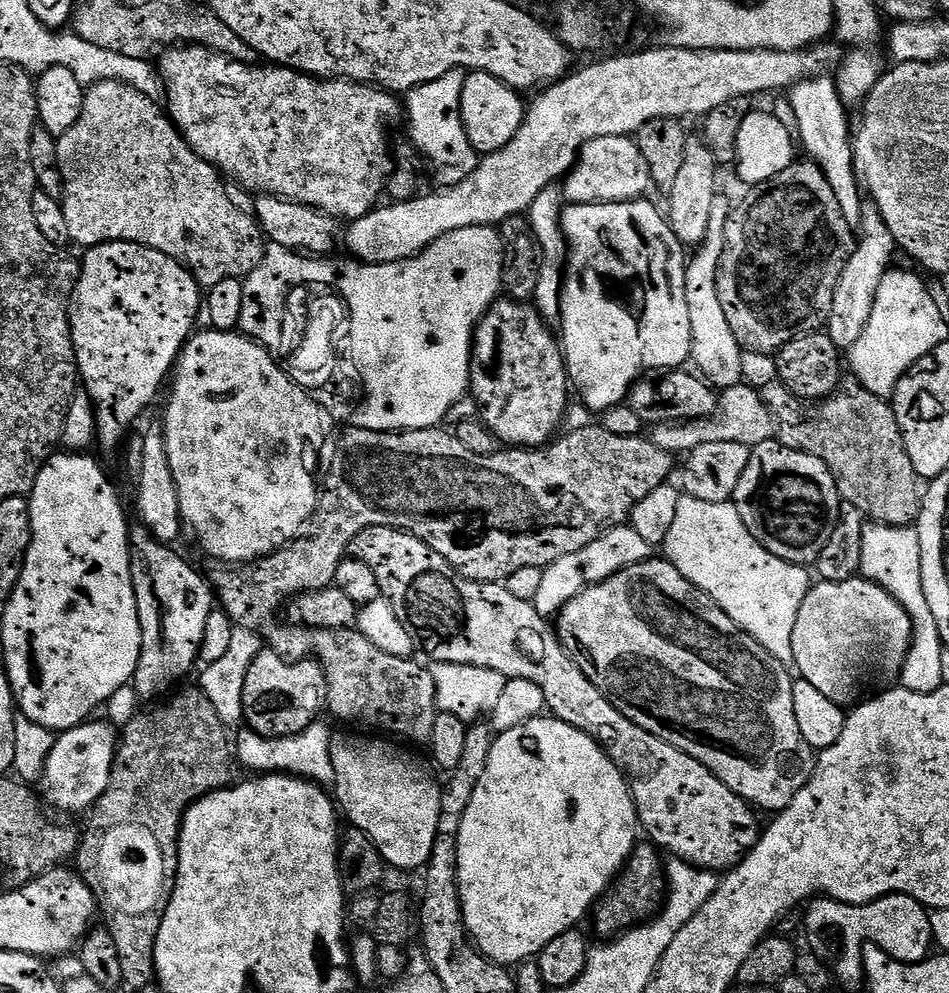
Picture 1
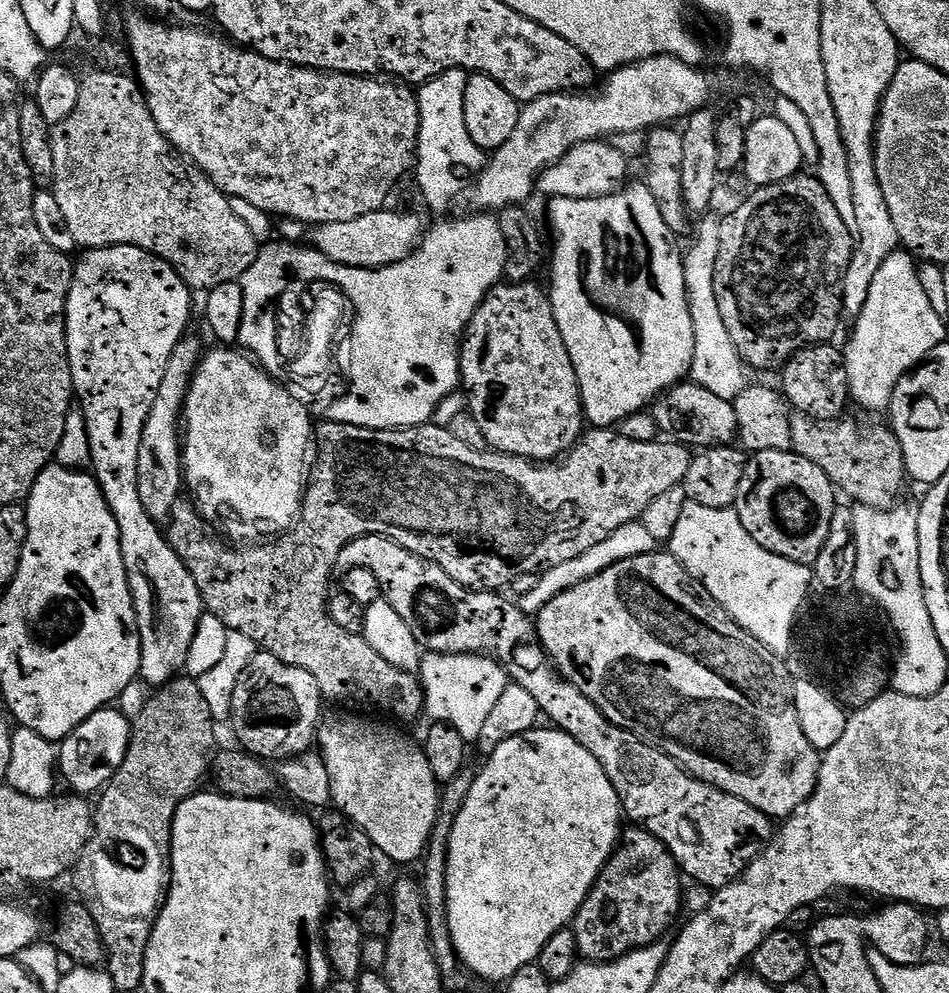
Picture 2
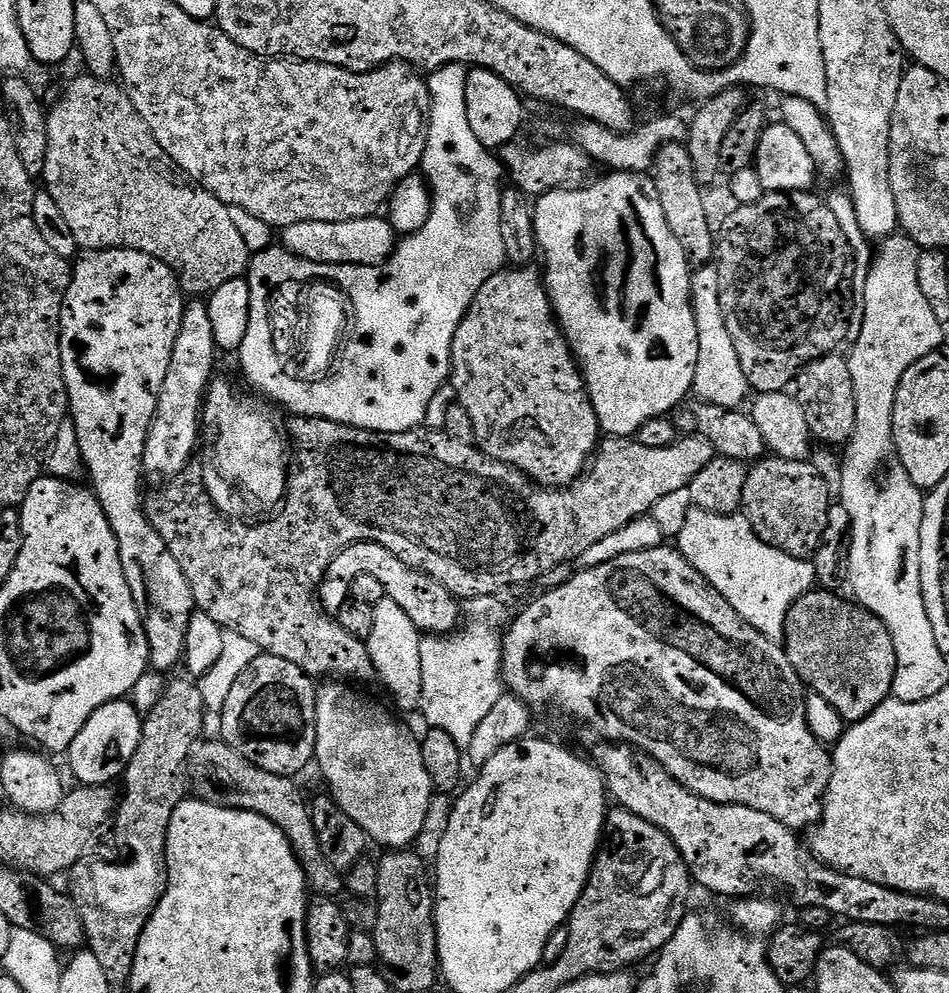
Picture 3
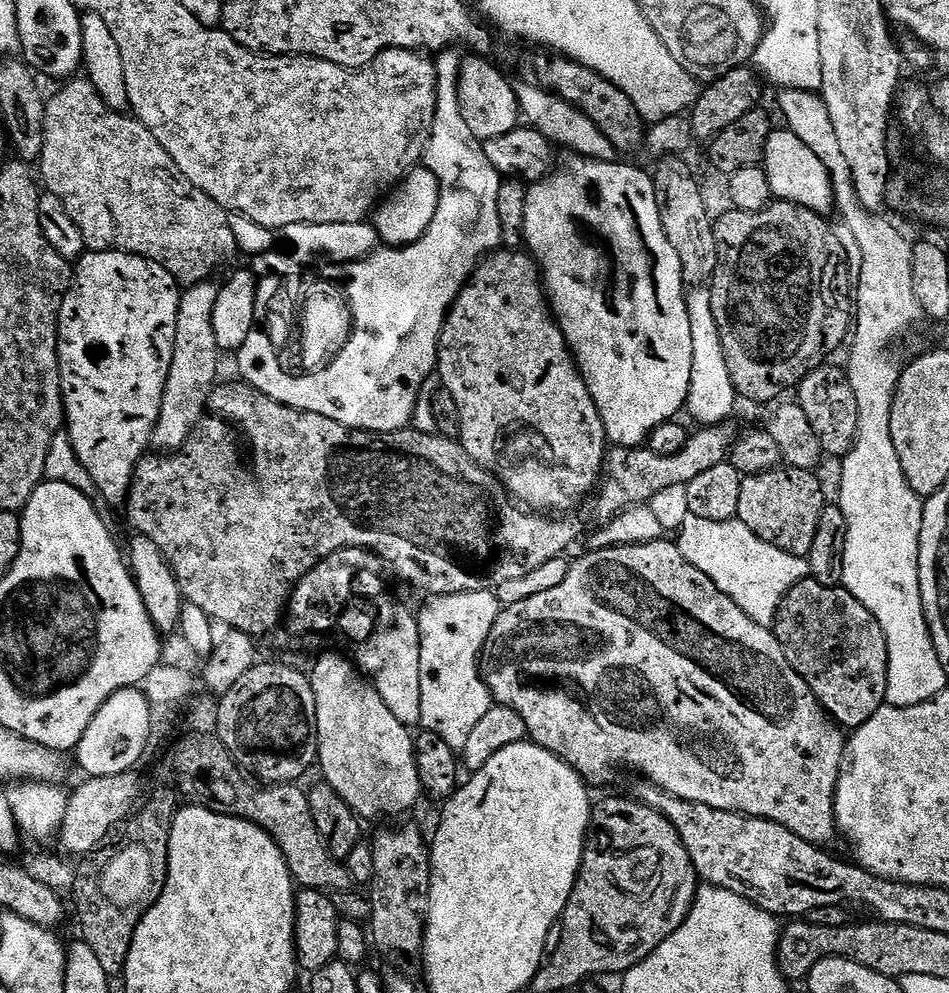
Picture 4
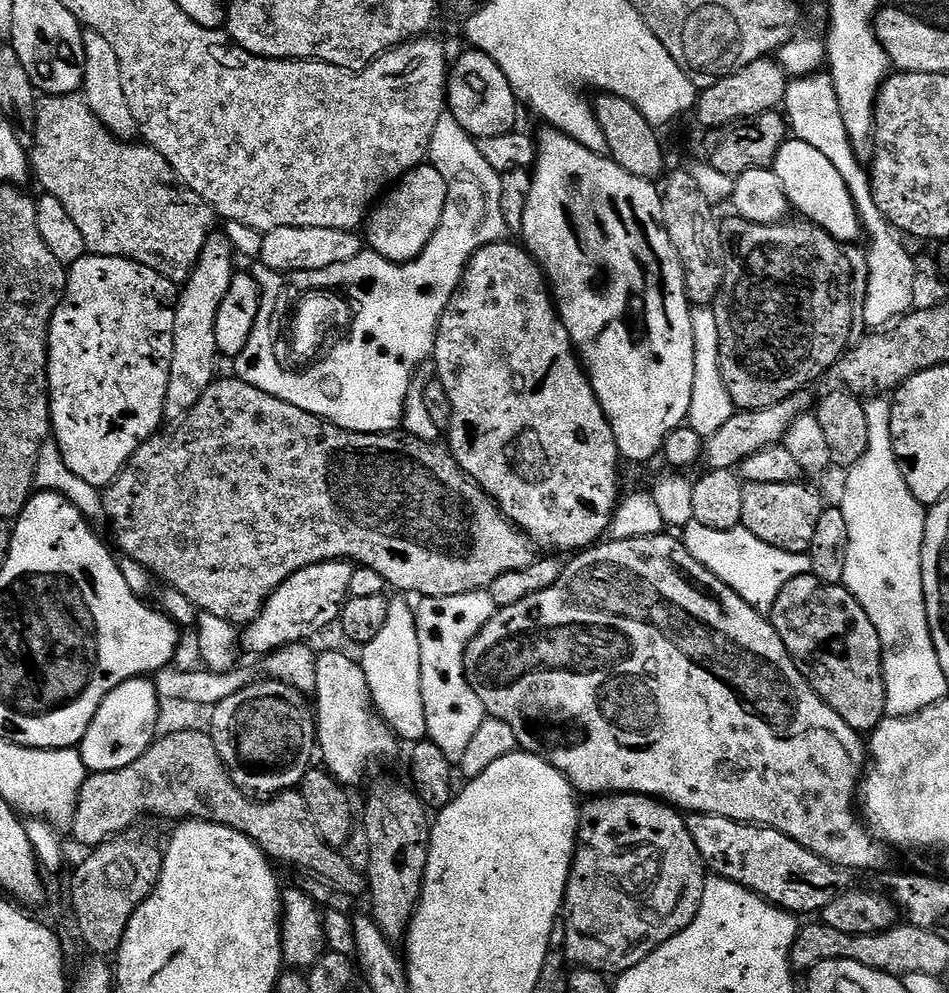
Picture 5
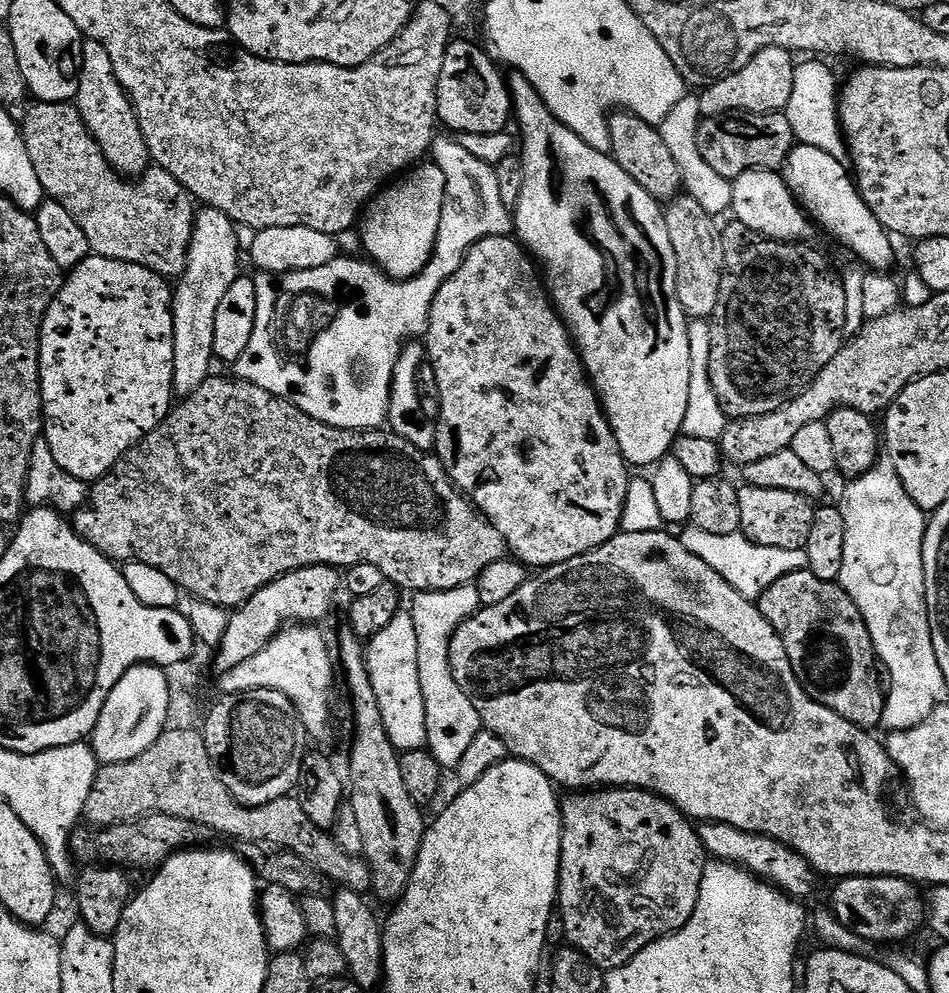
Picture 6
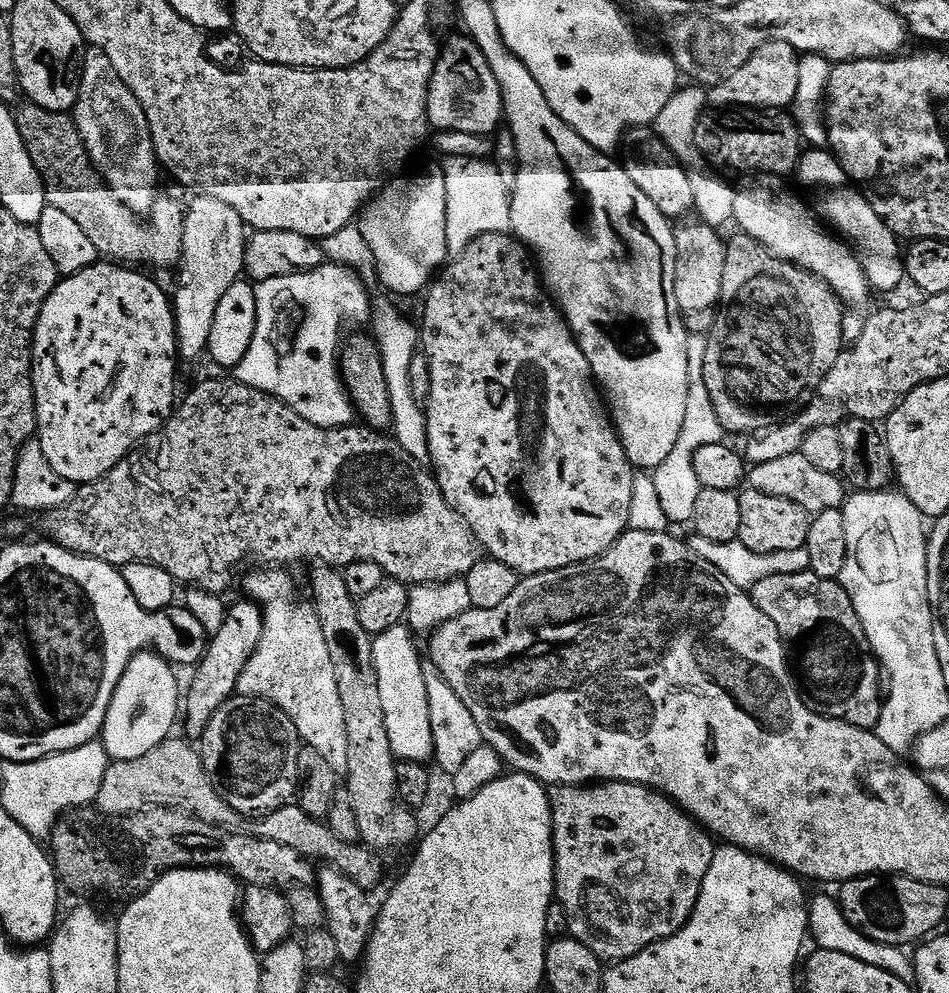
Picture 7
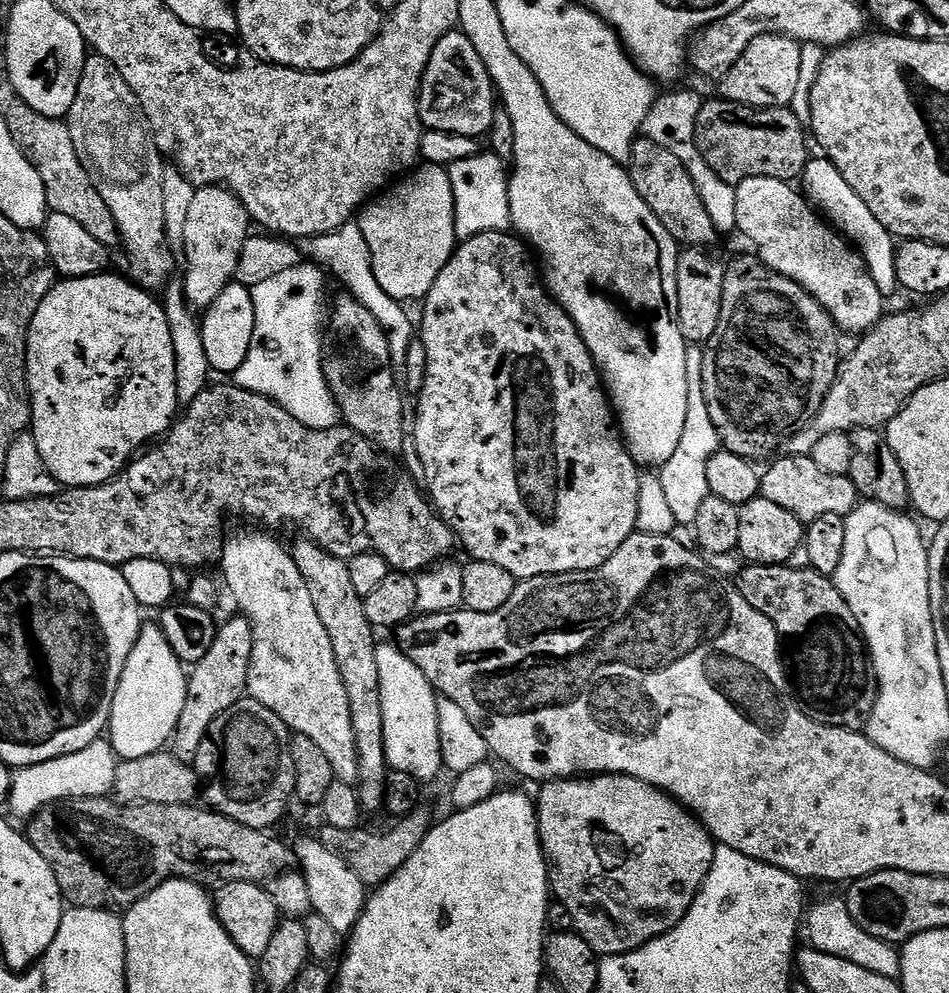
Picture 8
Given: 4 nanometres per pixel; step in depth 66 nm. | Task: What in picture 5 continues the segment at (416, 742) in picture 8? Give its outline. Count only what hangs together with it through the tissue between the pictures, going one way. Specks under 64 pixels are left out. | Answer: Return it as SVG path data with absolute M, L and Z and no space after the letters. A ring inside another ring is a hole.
M404 600L388 601L386 622L374 642L363 645L364 656L359 657L370 686L372 702L384 721L392 727L401 741L415 742L427 737L426 712L422 702L421 655L413 605Z

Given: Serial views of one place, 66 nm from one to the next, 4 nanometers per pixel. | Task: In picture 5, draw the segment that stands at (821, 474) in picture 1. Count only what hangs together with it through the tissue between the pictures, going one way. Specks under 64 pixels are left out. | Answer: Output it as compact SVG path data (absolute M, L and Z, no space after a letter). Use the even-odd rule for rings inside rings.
M804 482L745 484L740 522L743 528L750 530L750 534L762 538L762 542L770 546L778 546L778 550L807 553L808 547L814 542L814 530L825 507L825 501L820 501L819 494L807 488Z

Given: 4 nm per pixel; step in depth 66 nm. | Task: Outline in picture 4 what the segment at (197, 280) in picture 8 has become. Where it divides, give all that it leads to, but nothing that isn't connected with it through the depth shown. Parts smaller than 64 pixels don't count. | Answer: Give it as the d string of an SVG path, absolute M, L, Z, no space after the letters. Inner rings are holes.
M216 282L194 284L183 289L178 310L174 358L170 362L170 374L166 378L166 390L162 394L162 410L158 414L158 422L152 431L151 447L157 453L171 454L180 451L197 424L206 415L208 400L212 397L213 388L217 387L216 367L220 364L222 353L218 346L218 338L214 338L214 302L218 302L219 293L220 284Z

